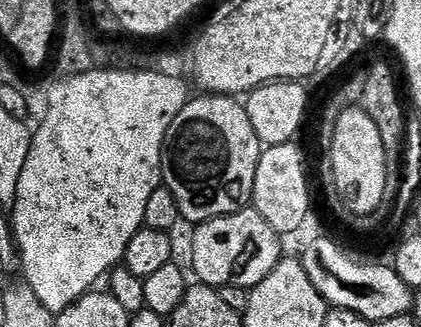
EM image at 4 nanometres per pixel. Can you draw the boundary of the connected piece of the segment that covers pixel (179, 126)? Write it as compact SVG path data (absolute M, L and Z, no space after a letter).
M201 94L198 100L197 97L190 99L179 118L171 122L161 151L161 179L164 187L169 188L171 194L175 194L182 221L190 220L190 225L193 226L206 224L209 220L230 216L250 207L255 186L255 170L259 166L262 151L262 142L255 134L251 118L240 99L212 94Z

